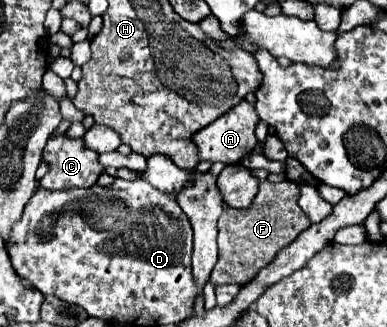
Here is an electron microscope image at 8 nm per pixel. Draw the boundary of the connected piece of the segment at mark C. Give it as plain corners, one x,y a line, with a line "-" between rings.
50,138
44,148
44,160
50,164
50,172
40,180
40,186
46,190
88,188
102,172
98,154
84,148
82,138

